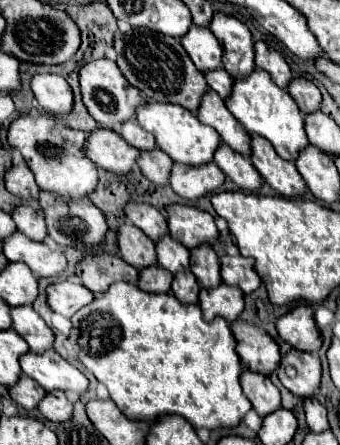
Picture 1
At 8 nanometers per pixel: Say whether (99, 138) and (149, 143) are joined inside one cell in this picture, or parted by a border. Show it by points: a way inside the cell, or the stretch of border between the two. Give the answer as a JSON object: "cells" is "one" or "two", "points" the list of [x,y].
{"cells":"two","points":[[119,132],[119,134],[130,145],[132,145],[132,147],[139,149],[141,152]]}

